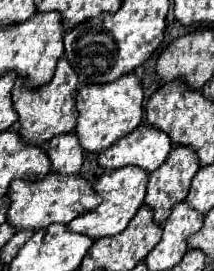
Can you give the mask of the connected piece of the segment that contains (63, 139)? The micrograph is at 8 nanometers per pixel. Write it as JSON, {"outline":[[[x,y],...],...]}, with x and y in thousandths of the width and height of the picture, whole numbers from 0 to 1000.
{"outline":[[[308,491],[224,520],[215,572],[234,587],[243,631],[280,646],[355,646],[393,594],[393,557],[346,491]]]}

